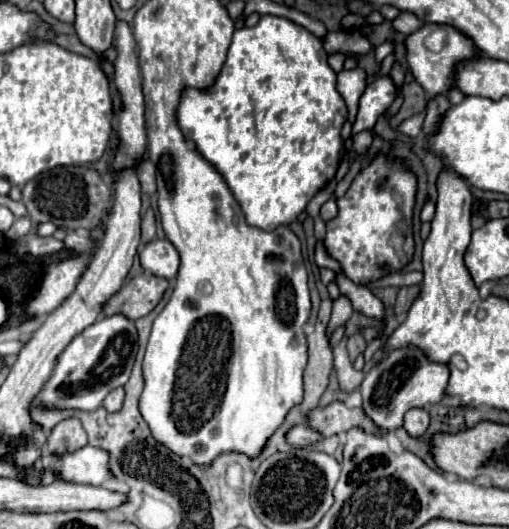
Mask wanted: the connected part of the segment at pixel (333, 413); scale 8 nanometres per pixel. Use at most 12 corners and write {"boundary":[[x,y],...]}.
{"boundary":[[343,402],[311,412],[309,426],[323,436],[363,428],[383,434],[363,408]]}

